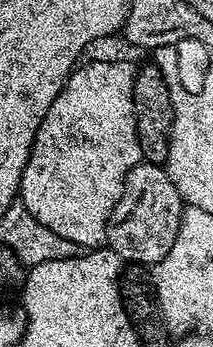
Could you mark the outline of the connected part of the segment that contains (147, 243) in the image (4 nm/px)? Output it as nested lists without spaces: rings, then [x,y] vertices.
[[[141,161],[123,179],[123,192],[107,222],[106,246],[131,265],[160,263],[173,249],[184,206],[166,170],[158,163]]]

